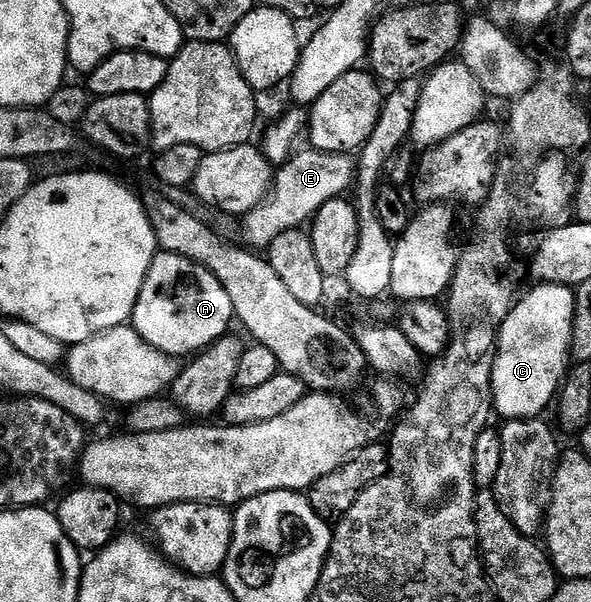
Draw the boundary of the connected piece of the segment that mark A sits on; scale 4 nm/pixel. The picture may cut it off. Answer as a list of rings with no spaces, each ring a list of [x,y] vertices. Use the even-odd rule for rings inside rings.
[[[160,251],[152,260],[135,309],[135,326],[142,338],[174,358],[181,358],[181,355],[189,352],[191,353],[187,355],[196,353],[216,343],[227,334],[225,332],[231,320],[235,318],[233,300],[227,300],[229,297],[225,296],[227,292],[221,290],[225,284],[222,283],[220,275],[216,280],[207,278],[203,273],[203,267],[199,266],[197,280],[189,282],[185,276],[187,261],[188,258],[183,262],[165,262],[165,251]],[[177,278],[185,282],[185,284],[179,284],[179,288],[177,288]],[[157,284],[177,294],[177,302],[179,302],[177,310],[185,312],[183,316],[185,322],[179,322],[181,316],[163,316],[161,320],[157,316],[155,320],[155,286]]]

